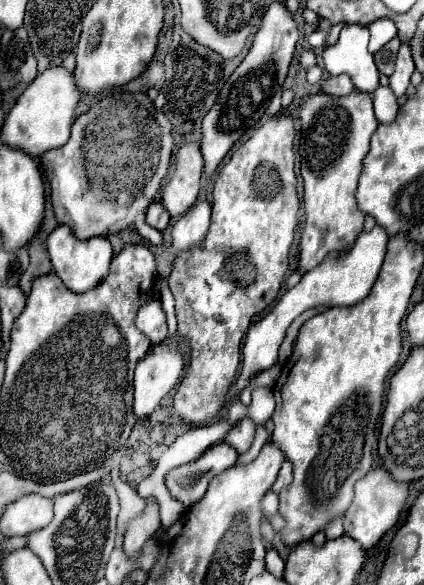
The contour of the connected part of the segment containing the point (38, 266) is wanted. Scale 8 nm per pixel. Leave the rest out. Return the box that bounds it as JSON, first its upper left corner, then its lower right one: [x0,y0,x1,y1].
[20,236,52,296]

